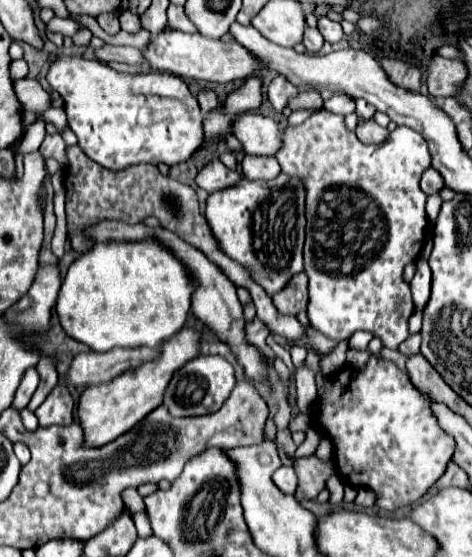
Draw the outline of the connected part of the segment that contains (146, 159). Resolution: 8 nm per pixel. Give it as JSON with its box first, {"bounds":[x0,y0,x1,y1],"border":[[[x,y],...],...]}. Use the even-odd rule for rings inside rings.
{"bounds":[47,57,203,171],"border":[[[57,57],[47,75],[51,87],[63,97],[67,125],[79,139],[79,147],[99,165],[119,171],[135,163],[167,163],[187,161],[203,143],[203,113],[197,99],[187,89],[187,83],[171,73],[119,73],[107,63],[83,57]]]}

